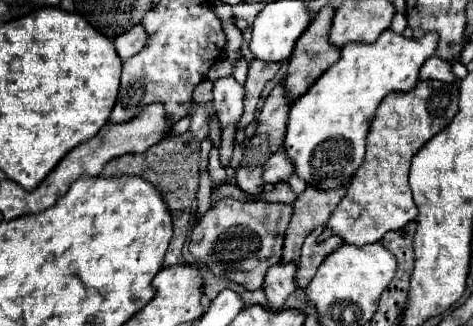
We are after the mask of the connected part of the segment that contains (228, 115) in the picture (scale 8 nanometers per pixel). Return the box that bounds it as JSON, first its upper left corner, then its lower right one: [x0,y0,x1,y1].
[213,76,245,168]

